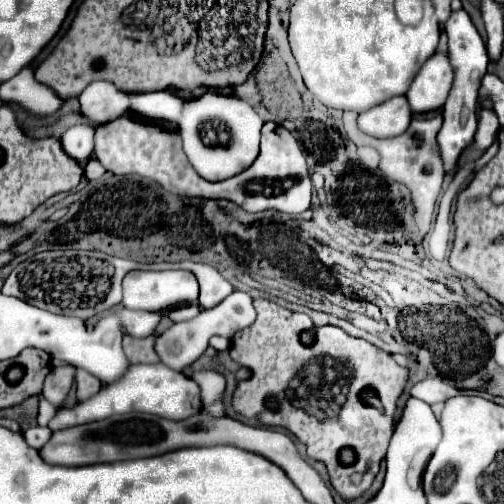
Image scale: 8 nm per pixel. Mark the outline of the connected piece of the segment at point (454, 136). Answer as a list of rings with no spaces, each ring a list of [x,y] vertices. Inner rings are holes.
[[[464,10],[452,12],[448,22],[444,24],[444,30],[448,34],[448,56],[450,64],[454,68],[454,84],[448,94],[448,100],[444,104],[444,124],[438,132],[438,144],[442,150],[442,160],[444,160],[444,170],[450,170],[458,156],[462,154],[464,148],[472,144],[474,132],[476,132],[476,102],[478,102],[478,88],[480,80],[486,74],[488,66],[488,52],[486,46],[474,28],[470,16]]]

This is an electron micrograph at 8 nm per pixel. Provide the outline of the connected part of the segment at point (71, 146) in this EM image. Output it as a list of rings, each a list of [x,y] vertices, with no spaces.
[[[76,124],[60,136],[60,144],[70,158],[84,164],[94,152],[94,132],[96,132],[94,126]]]

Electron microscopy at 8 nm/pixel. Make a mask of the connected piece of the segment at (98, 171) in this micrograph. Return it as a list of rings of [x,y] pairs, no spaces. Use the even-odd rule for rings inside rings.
[[[88,160],[88,164],[84,166],[84,176],[86,176],[88,180],[100,178],[104,172],[106,172],[106,170],[104,170],[104,166],[102,166],[98,160]]]

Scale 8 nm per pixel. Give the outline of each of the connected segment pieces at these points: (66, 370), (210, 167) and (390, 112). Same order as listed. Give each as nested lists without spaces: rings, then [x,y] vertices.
[[[60,366],[60,368],[54,368],[48,376],[46,376],[46,382],[44,382],[44,398],[54,404],[54,408],[62,408],[70,388],[72,388],[72,382],[74,382],[74,368],[72,366]]]
[[[162,90],[162,92],[146,92],[146,94],[129,94],[128,97],[132,111],[144,114],[148,119],[168,120],[180,128],[184,152],[190,164],[202,178],[210,182],[236,176],[238,172],[246,170],[258,156],[260,128],[264,122],[248,102],[244,102],[234,94],[226,96],[226,94],[206,92],[200,98],[182,100],[180,96]]]
[[[394,96],[358,116],[358,128],[374,138],[392,138],[406,132],[412,110],[404,96]]]

